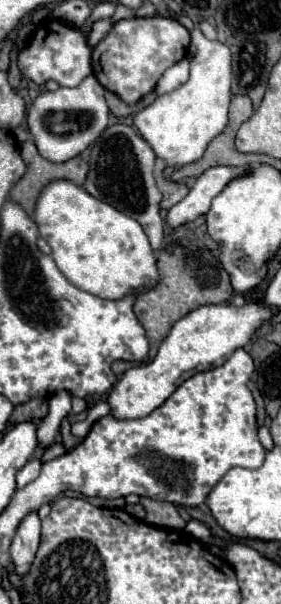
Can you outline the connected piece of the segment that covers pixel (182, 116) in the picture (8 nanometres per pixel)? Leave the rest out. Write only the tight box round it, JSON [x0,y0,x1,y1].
[133,29,231,167]

